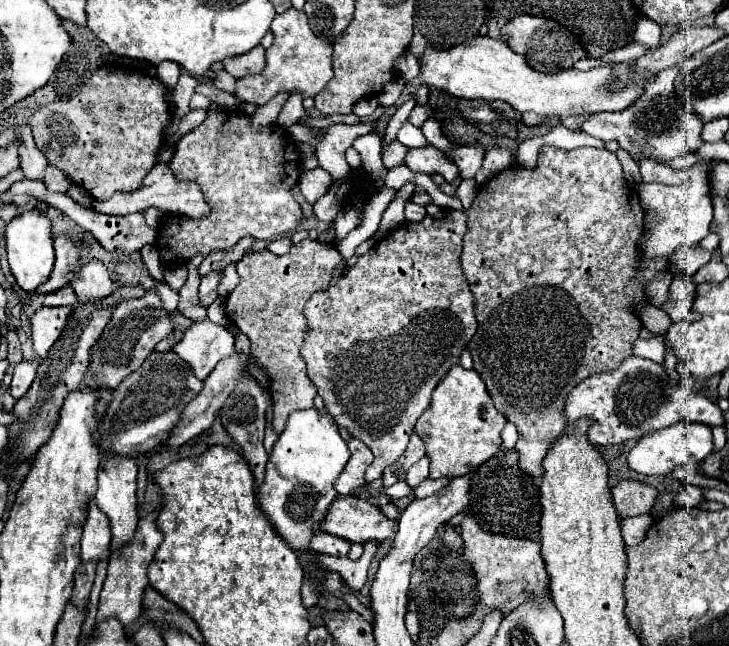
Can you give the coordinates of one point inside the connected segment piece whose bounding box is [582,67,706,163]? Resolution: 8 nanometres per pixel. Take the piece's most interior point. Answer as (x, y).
(656, 126)

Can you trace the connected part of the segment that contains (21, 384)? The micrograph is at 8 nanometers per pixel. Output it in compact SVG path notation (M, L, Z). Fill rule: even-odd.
M22 361L16 365L14 375L12 375L12 385L10 385L10 393L14 399L20 399L32 385L34 381L34 373L36 373L36 363L34 361Z

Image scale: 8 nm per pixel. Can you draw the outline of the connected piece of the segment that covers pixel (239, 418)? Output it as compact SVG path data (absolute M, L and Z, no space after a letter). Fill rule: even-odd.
M244 381L244 383L240 383L240 387L236 387L232 391L232 395L228 395L228 399L224 401L224 405L220 409L222 427L232 437L232 441L240 447L244 459L248 461L248 465L250 465L250 469L254 473L256 485L260 485L264 481L264 467L268 463L268 455L266 455L264 445L262 445L264 429L266 429L266 419L264 419L266 405L268 405L268 399L264 397L262 389L254 381Z

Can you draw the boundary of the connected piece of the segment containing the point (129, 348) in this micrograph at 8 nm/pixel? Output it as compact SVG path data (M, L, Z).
M148 291L142 299L122 301L122 307L114 311L104 333L96 341L96 347L92 347L92 363L88 365L86 385L92 387L92 371L100 371L108 387L118 387L126 375L130 375L144 363L144 359L154 351L156 343L172 333L172 329L174 325L170 323L170 313L162 307L158 293Z

